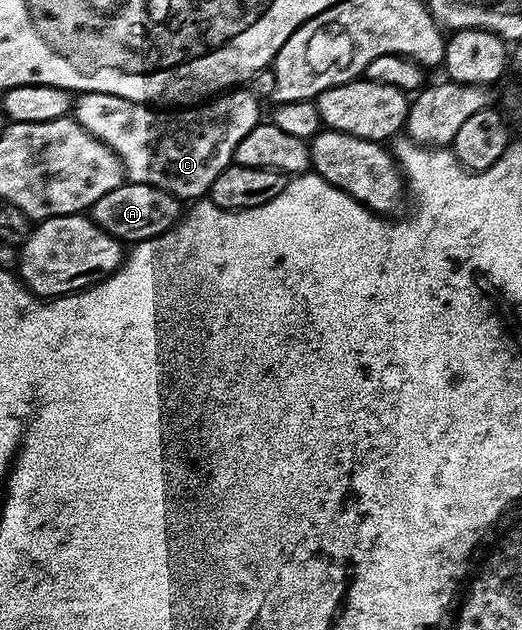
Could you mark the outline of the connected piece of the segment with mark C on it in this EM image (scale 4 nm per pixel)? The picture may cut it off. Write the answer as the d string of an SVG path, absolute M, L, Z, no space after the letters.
M233 87L213 96L207 103L184 107L179 112L149 107L145 102L122 99L118 95L80 93L74 101L74 120L90 136L97 137L102 144L110 147L110 151L114 151L125 167L127 180L158 187L181 199L200 199L207 194L214 179L222 175L225 167L233 164L232 156L238 143L242 143L242 139L246 139L246 135L250 135L250 131L261 124L260 104L261 98L248 87Z

